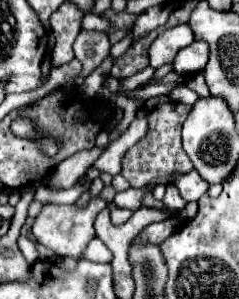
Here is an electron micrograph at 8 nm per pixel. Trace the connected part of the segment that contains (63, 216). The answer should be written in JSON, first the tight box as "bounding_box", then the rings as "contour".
{"bounding_box":[33,194,107,260],"contour":[[[93,194],[89,206],[85,208],[75,208],[75,206],[43,206],[39,216],[33,222],[33,234],[39,244],[47,246],[53,250],[57,258],[73,258],[81,260],[87,244],[95,238],[95,228],[93,228],[93,216],[97,216],[103,208],[107,206],[105,200],[101,200],[97,194]]]}

